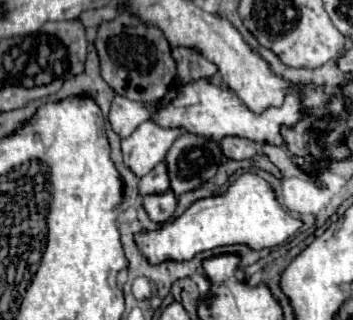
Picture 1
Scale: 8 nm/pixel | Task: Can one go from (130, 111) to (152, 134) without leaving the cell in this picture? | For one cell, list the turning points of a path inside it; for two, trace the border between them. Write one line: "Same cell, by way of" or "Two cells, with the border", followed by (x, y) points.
Two cells, with the border (122, 140), (125, 139), (125, 137), (129, 137), (129, 135), (132, 135), (133, 131), (136, 131), (137, 127), (141, 126), (141, 123), (150, 120)

